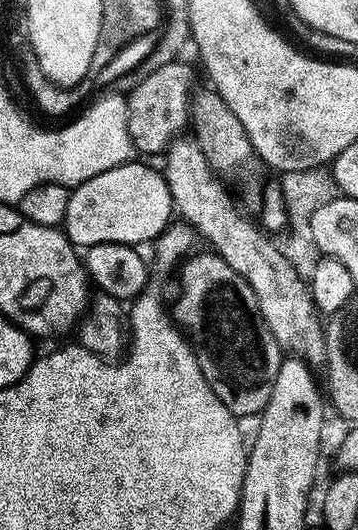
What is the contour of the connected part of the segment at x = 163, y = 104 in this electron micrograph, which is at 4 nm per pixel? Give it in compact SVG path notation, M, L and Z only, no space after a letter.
M175 61L164 65L164 69L156 69L156 73L148 73L148 77L144 77L144 81L140 81L140 85L136 85L136 89L125 96L126 124L135 152L161 156L170 142L185 132L182 130L187 130L190 94L195 84L193 69L182 62Z

